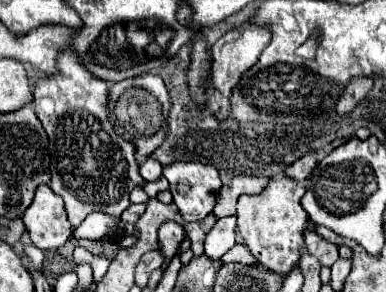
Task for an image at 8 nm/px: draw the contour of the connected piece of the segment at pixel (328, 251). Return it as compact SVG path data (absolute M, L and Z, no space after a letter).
M306 229L304 231L304 243L306 243L306 249L310 255L318 257L318 261L322 265L332 265L336 259L338 259L338 247L320 239L312 229Z

